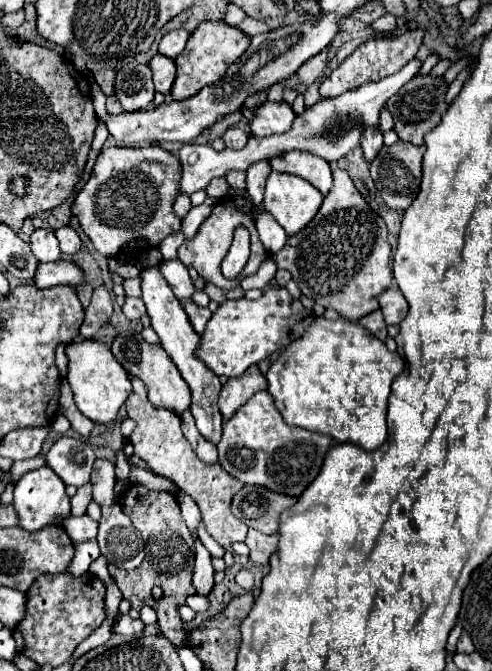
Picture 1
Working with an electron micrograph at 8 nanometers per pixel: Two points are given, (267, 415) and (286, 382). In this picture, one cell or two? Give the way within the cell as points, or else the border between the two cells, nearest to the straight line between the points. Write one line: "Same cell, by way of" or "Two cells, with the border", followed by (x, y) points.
Two cells, with the border (267, 390), (273, 397), (276, 409), (288, 425), (329, 435), (333, 437), (334, 443)

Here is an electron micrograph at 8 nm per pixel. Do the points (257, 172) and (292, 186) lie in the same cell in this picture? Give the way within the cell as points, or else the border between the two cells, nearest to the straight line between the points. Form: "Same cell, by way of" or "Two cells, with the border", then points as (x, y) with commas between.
Two cells, with the border (261, 206), (264, 198), (265, 184), (268, 175), (270, 175), (272, 171)

